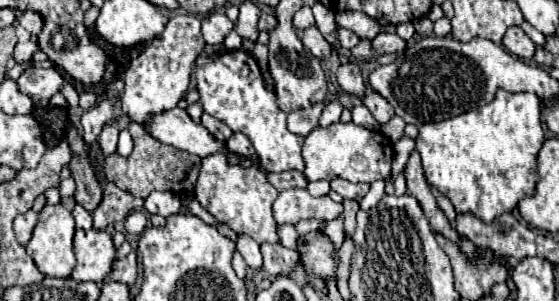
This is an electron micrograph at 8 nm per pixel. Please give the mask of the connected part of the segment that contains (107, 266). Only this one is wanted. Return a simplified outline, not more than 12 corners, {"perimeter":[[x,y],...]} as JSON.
{"perimeter":[[76,230],[76,282],[102,284],[112,270],[108,230]]}

